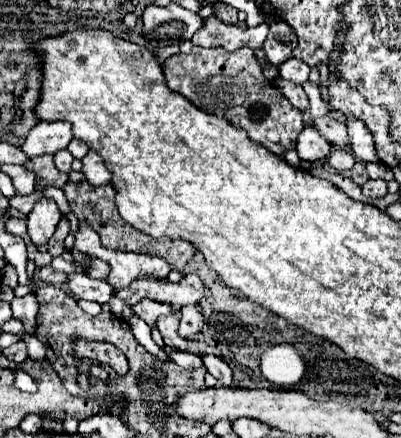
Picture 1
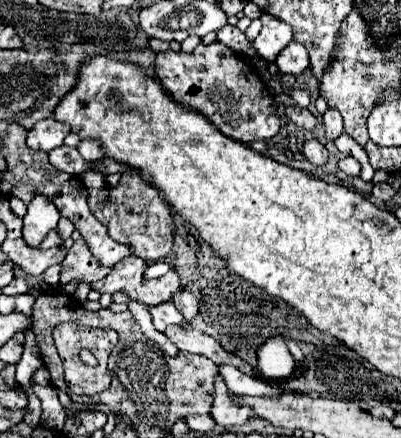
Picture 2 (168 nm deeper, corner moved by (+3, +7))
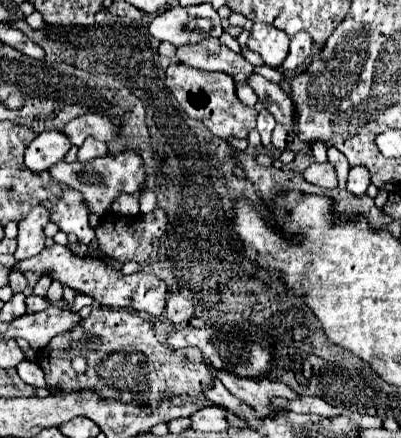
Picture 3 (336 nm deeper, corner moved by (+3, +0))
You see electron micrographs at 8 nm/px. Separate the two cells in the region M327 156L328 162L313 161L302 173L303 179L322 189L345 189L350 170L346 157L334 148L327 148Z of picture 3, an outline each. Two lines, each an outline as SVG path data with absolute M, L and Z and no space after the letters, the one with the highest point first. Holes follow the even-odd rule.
M327 148L327 156L329 158L328 162L331 163L335 169L338 178L338 188L341 190L345 189L350 170L346 157L341 154L338 149L334 148Z
M312 162L302 173L303 179L309 184L322 187L322 189L337 189L338 178L333 165L329 162Z

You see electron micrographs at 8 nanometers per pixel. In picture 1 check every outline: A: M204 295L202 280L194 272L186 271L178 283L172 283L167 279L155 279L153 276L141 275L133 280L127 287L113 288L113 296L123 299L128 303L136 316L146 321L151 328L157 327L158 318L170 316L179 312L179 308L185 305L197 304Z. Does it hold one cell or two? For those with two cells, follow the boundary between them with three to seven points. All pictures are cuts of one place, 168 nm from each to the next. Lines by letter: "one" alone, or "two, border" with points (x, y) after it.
A: two, border (131, 306), (147, 297), (153, 301), (175, 305), (178, 308)

